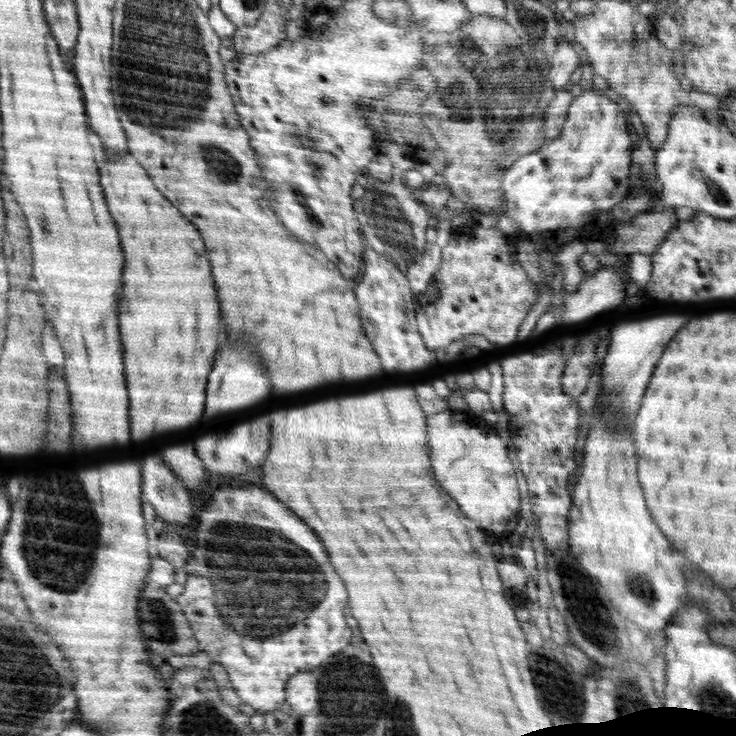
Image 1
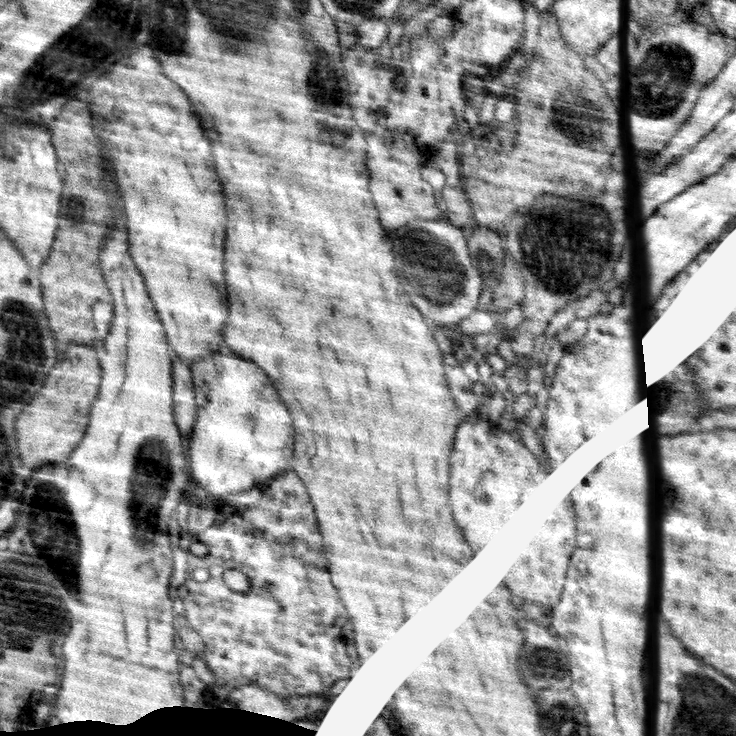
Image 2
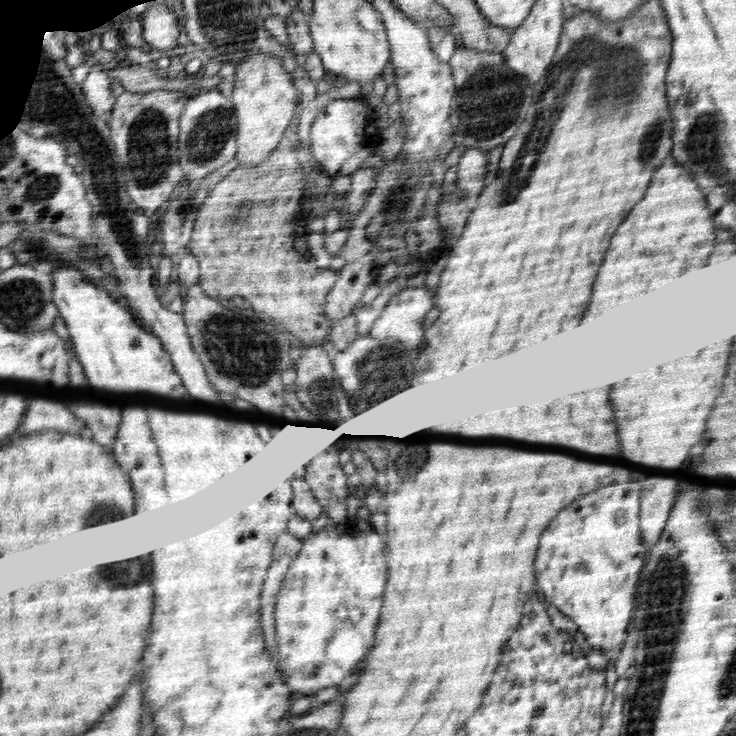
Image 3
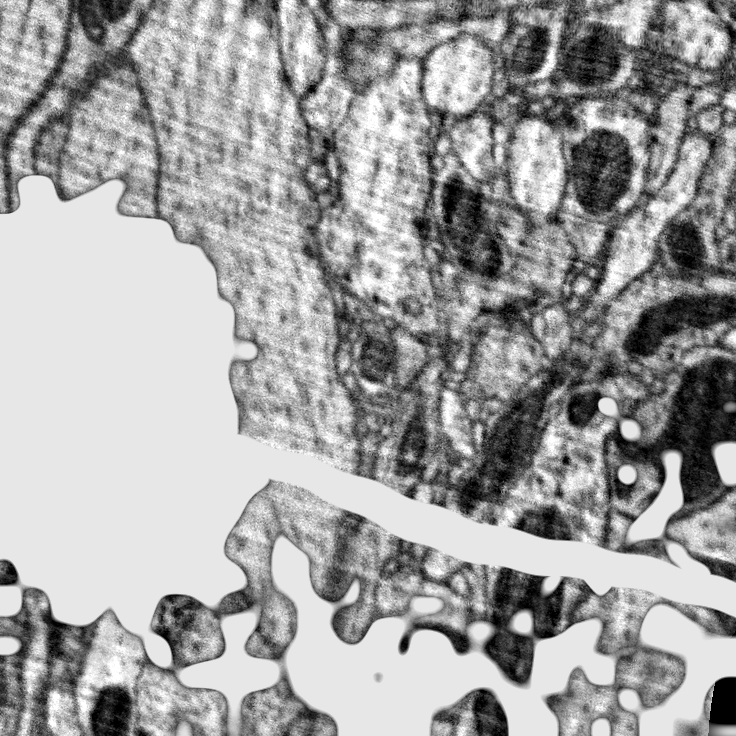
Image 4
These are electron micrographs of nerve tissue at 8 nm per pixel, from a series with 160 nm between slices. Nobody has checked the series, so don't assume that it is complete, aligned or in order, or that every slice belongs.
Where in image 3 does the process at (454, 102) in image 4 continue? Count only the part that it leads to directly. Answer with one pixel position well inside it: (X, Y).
(348, 34)

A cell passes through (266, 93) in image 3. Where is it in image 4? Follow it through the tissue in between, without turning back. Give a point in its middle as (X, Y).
(537, 172)

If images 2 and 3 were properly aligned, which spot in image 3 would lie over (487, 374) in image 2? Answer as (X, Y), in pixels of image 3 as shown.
(346, 476)

